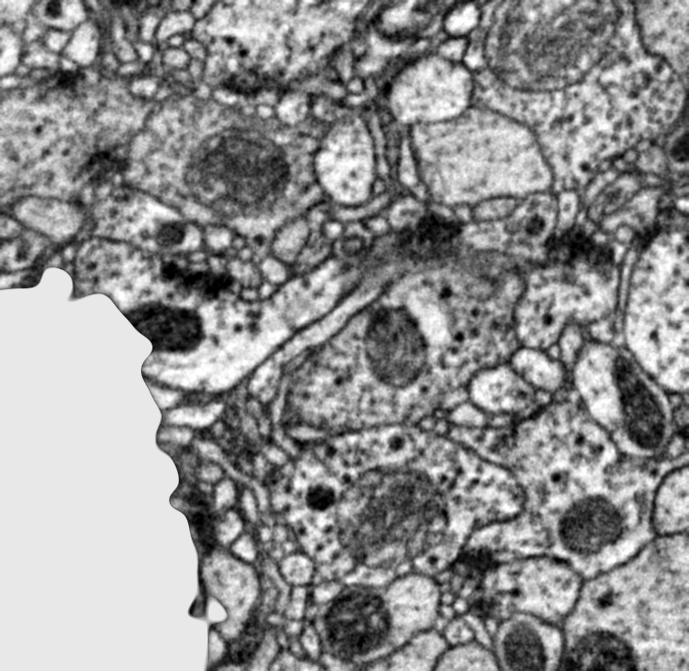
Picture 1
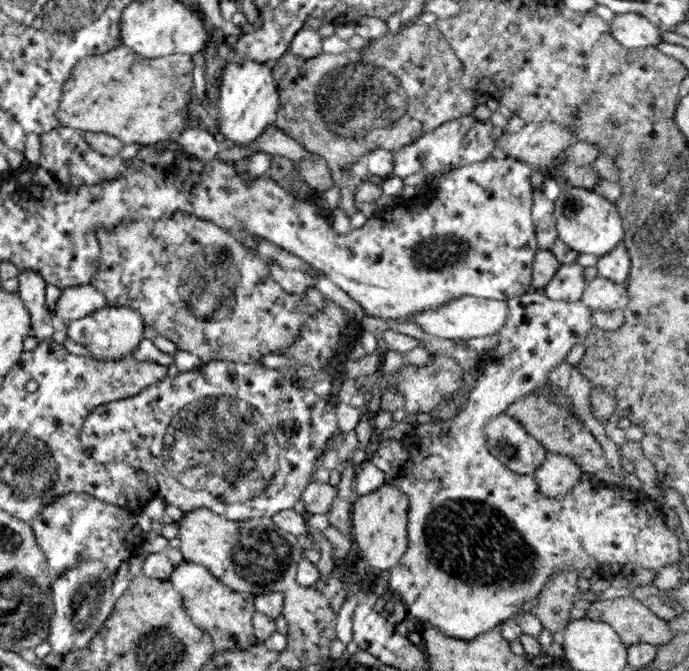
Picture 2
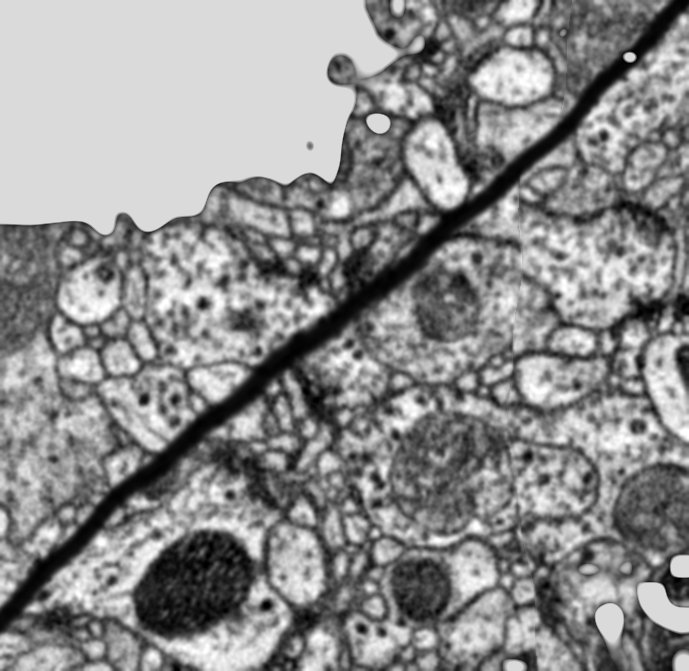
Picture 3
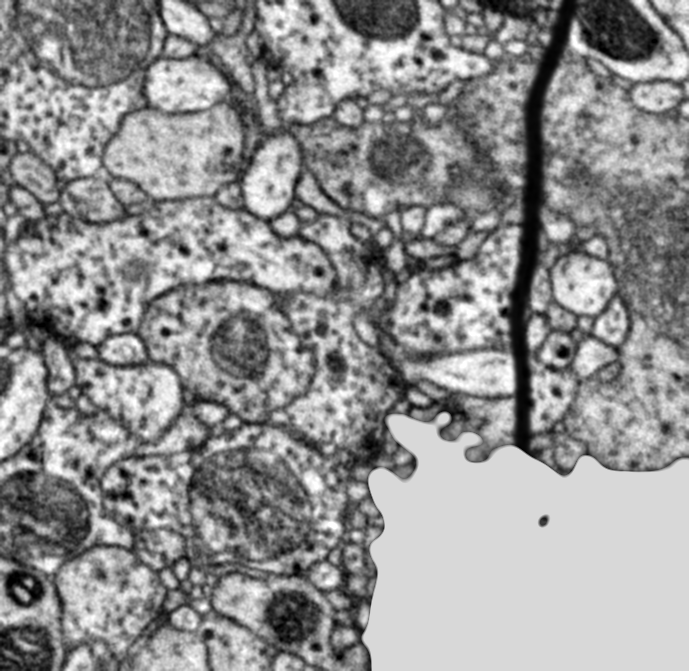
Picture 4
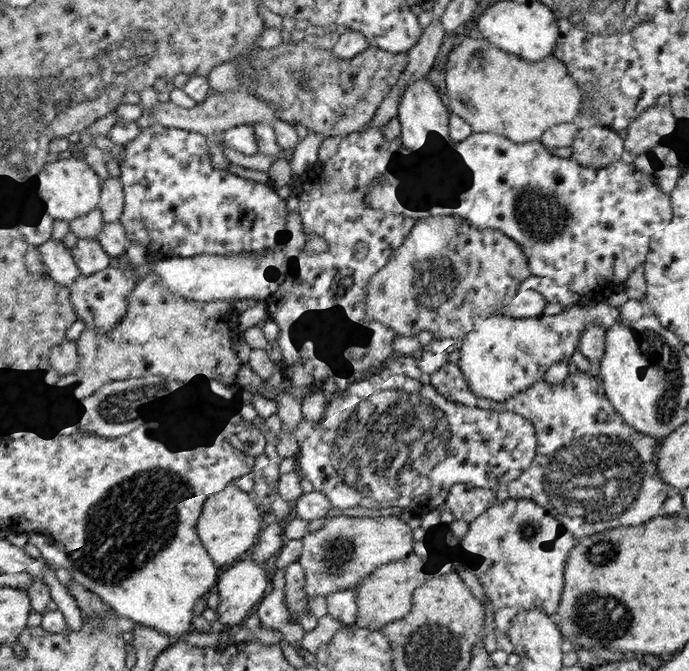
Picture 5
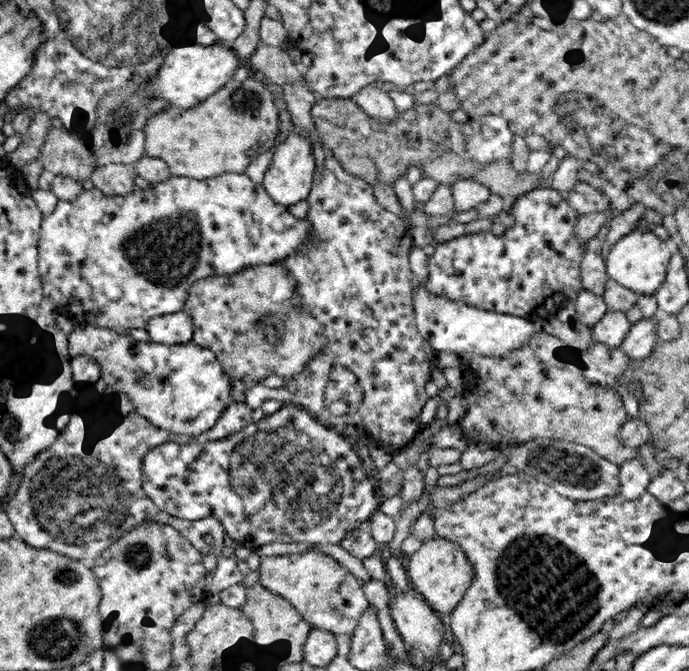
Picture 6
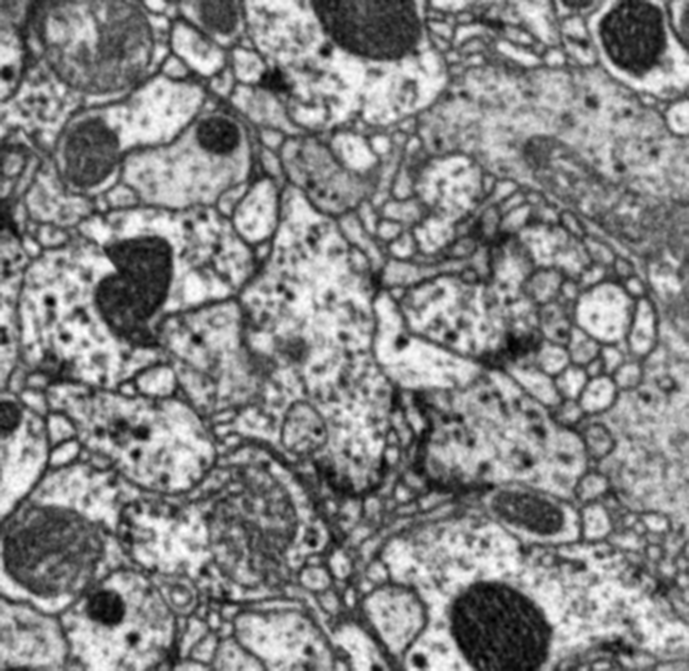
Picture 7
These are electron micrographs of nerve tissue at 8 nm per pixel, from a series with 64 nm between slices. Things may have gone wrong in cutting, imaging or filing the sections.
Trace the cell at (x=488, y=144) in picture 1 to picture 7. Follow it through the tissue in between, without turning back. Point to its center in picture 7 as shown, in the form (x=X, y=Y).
(x=212, y=155)

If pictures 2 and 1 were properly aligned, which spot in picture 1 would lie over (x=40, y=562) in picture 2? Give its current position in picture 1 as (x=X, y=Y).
(x=575, y=623)

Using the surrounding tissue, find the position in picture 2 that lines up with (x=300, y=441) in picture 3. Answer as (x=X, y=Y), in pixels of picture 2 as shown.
(x=362, y=415)

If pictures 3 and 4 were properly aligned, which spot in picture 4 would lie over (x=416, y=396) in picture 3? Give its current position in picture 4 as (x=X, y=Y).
(x=276, y=432)

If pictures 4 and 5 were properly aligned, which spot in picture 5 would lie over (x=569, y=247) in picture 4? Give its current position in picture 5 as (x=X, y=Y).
(x=81, y=149)

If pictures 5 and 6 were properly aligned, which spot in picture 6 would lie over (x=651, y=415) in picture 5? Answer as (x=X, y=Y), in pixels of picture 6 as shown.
(x=27, y=433)

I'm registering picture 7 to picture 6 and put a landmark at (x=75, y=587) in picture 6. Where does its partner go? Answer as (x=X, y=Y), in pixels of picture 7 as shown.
(x=46, y=637)

